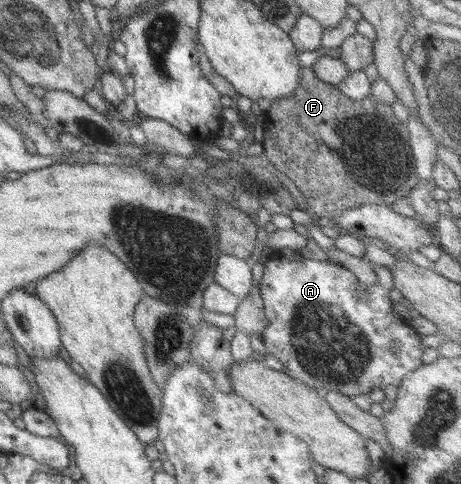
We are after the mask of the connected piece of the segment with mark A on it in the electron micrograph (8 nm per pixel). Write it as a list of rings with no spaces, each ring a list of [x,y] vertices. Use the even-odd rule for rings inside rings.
[[[282,256],[266,260],[263,264],[263,276],[258,288],[268,325],[260,335],[261,341],[266,352],[282,363],[283,371],[288,377],[309,388],[334,390],[353,398],[368,393],[374,387],[396,387],[407,373],[422,364],[420,354],[425,347],[418,334],[390,308],[388,292],[393,288],[390,270],[369,262],[373,265],[377,280],[367,287],[364,299],[357,298],[355,294],[357,279],[354,275],[340,264],[329,260],[318,261],[303,257],[300,260],[290,260]],[[392,343],[398,346],[396,352],[390,350]]]

